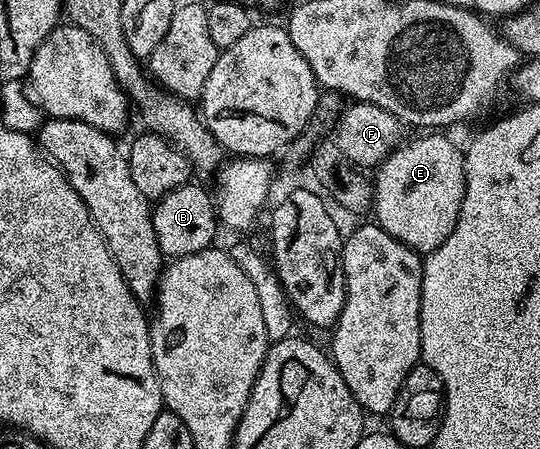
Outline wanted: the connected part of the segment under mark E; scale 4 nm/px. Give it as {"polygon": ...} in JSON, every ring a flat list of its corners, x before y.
{"polygon":[[445,134,406,139,376,169,372,215,382,230,418,254,428,254,455,230,465,193,465,153]]}

